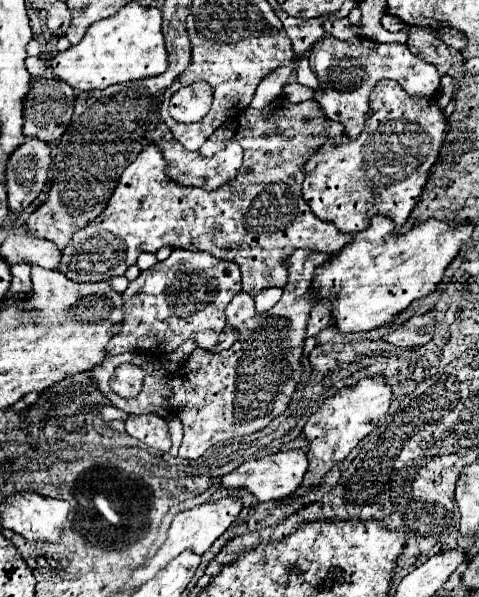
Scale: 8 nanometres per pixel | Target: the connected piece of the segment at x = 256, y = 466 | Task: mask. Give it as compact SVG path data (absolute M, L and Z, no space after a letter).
M283 450L271 456L263 456L263 458L241 464L237 470L223 476L221 484L227 488L245 488L251 494L255 494L261 502L271 500L271 498L281 500L293 494L301 486L305 472L307 472L307 454L303 450Z

